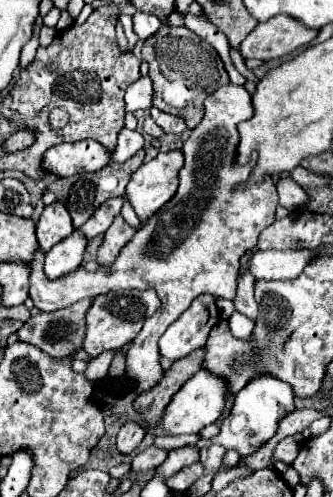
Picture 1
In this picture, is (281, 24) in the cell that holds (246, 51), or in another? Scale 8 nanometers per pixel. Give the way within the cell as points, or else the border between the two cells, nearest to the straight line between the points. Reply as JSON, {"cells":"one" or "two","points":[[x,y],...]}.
{"cells":"one","points":[[261,36]]}

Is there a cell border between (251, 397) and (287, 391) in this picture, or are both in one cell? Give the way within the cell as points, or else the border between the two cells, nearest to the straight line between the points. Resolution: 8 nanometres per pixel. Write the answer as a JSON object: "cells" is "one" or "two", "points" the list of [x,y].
{"cells":"one","points":[[258,390]]}

